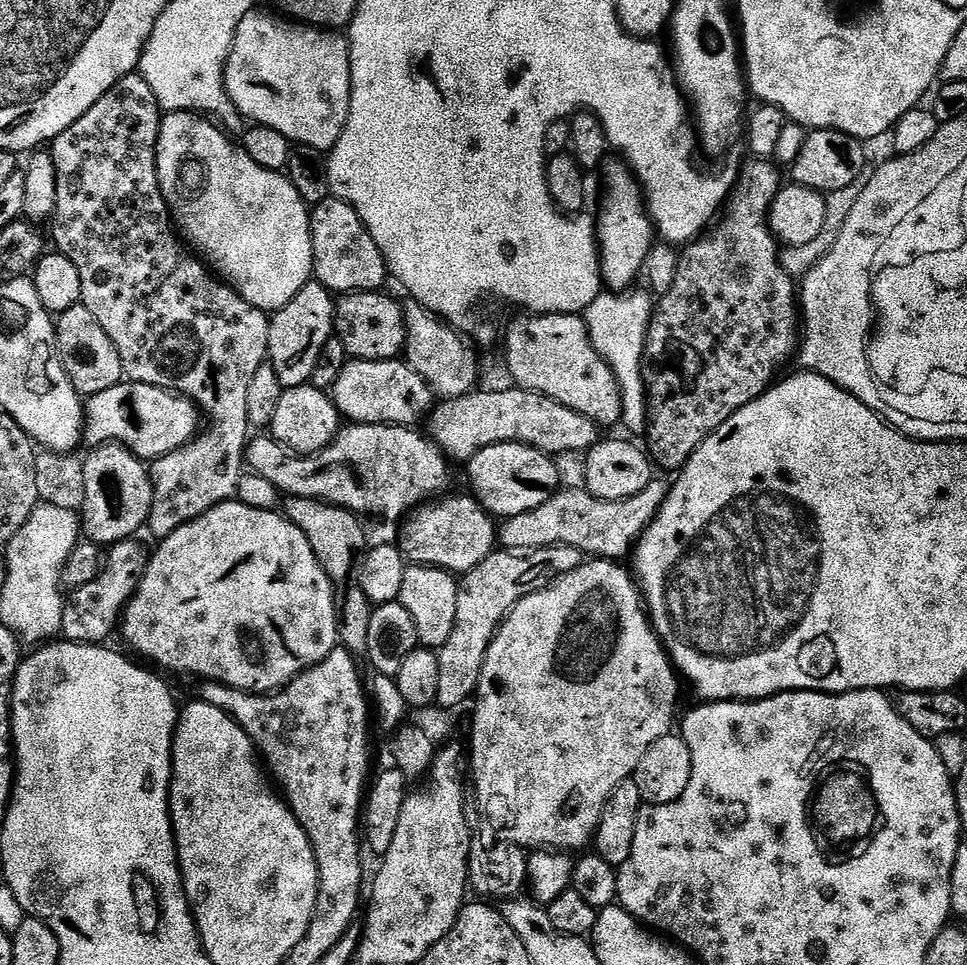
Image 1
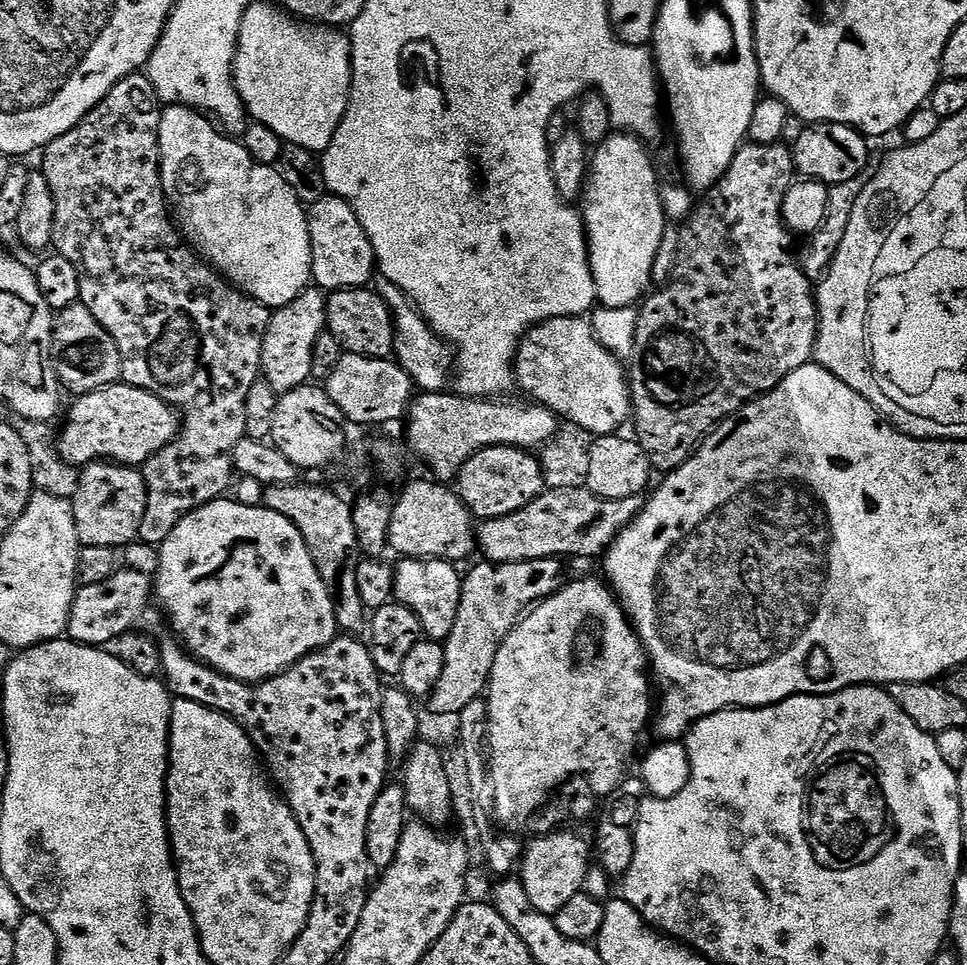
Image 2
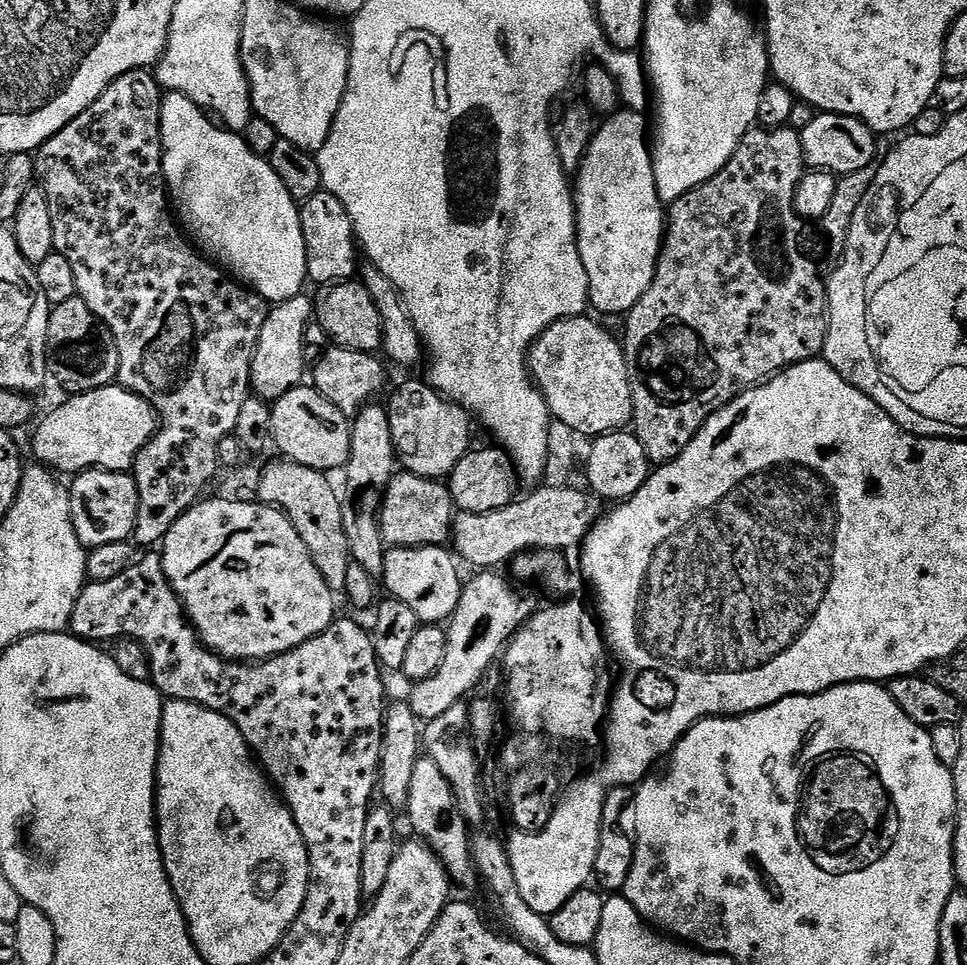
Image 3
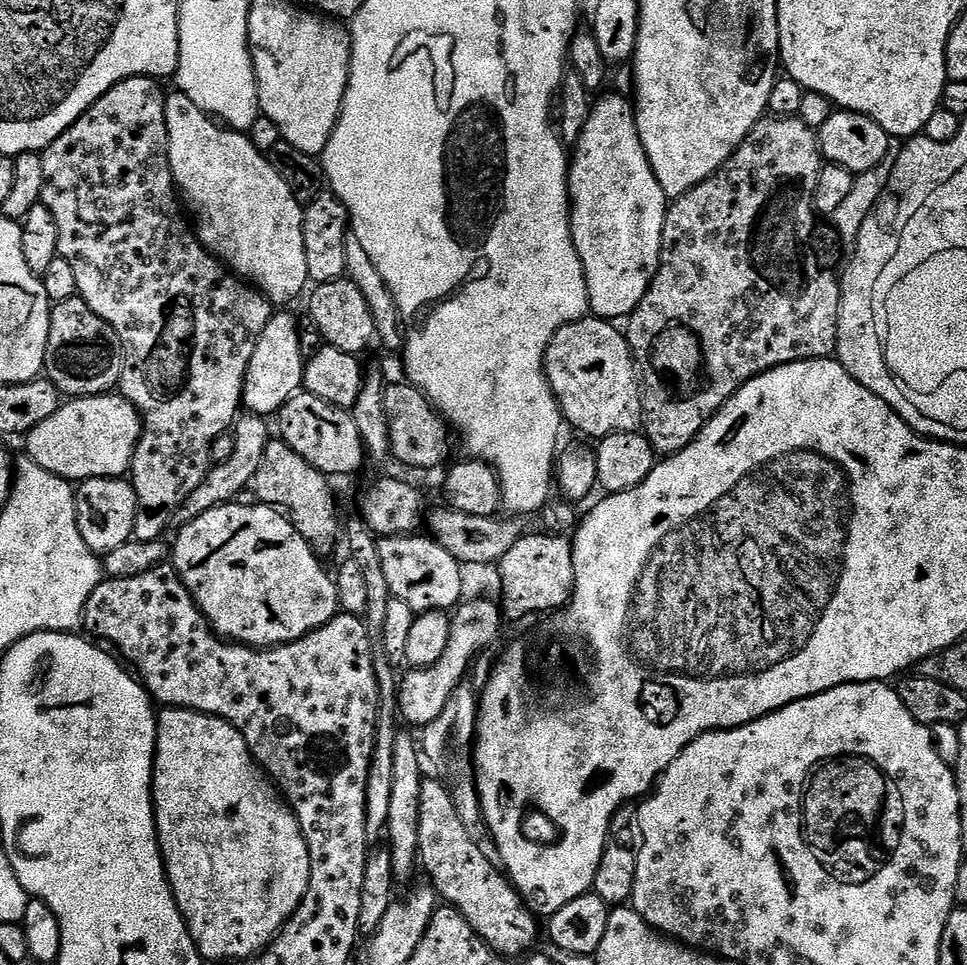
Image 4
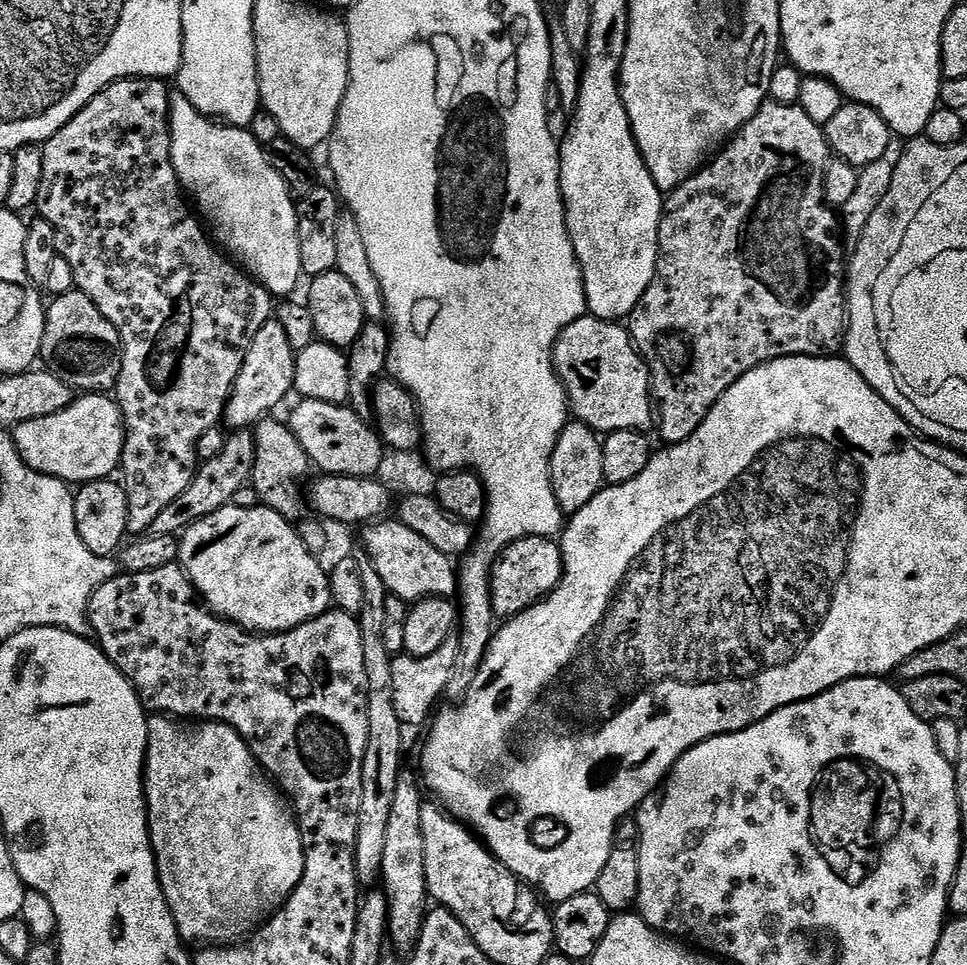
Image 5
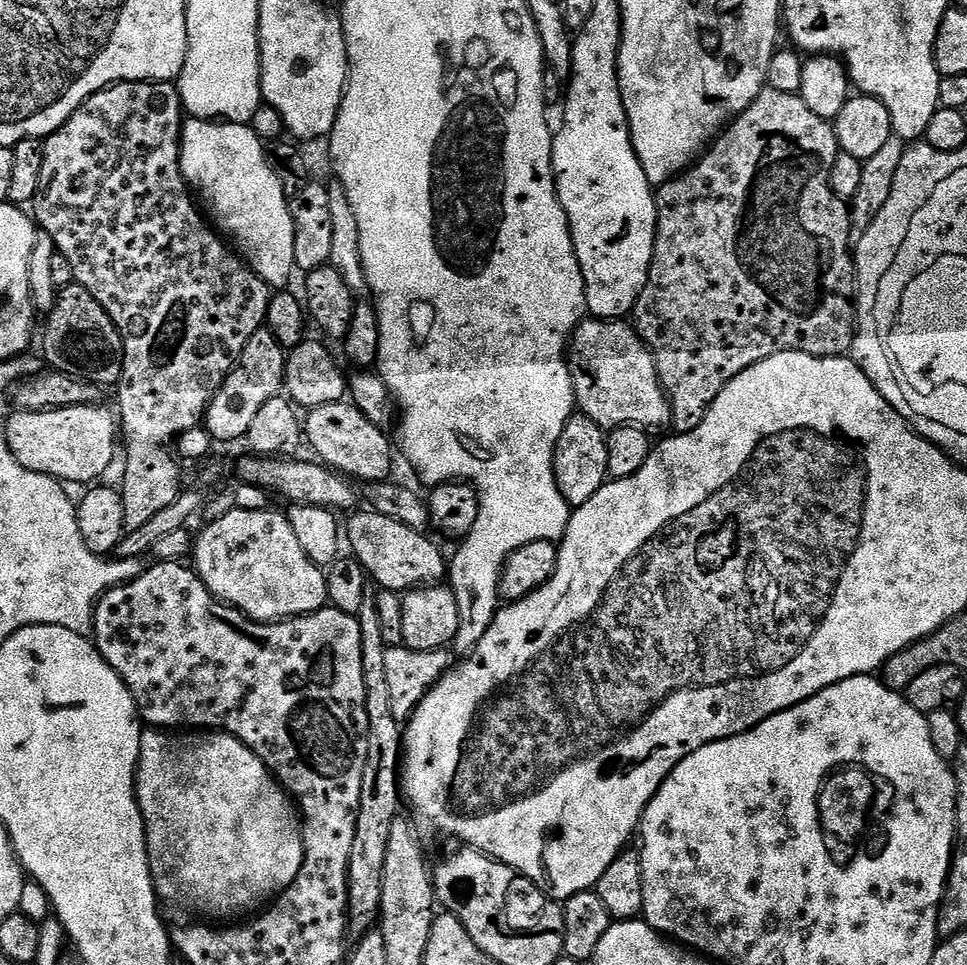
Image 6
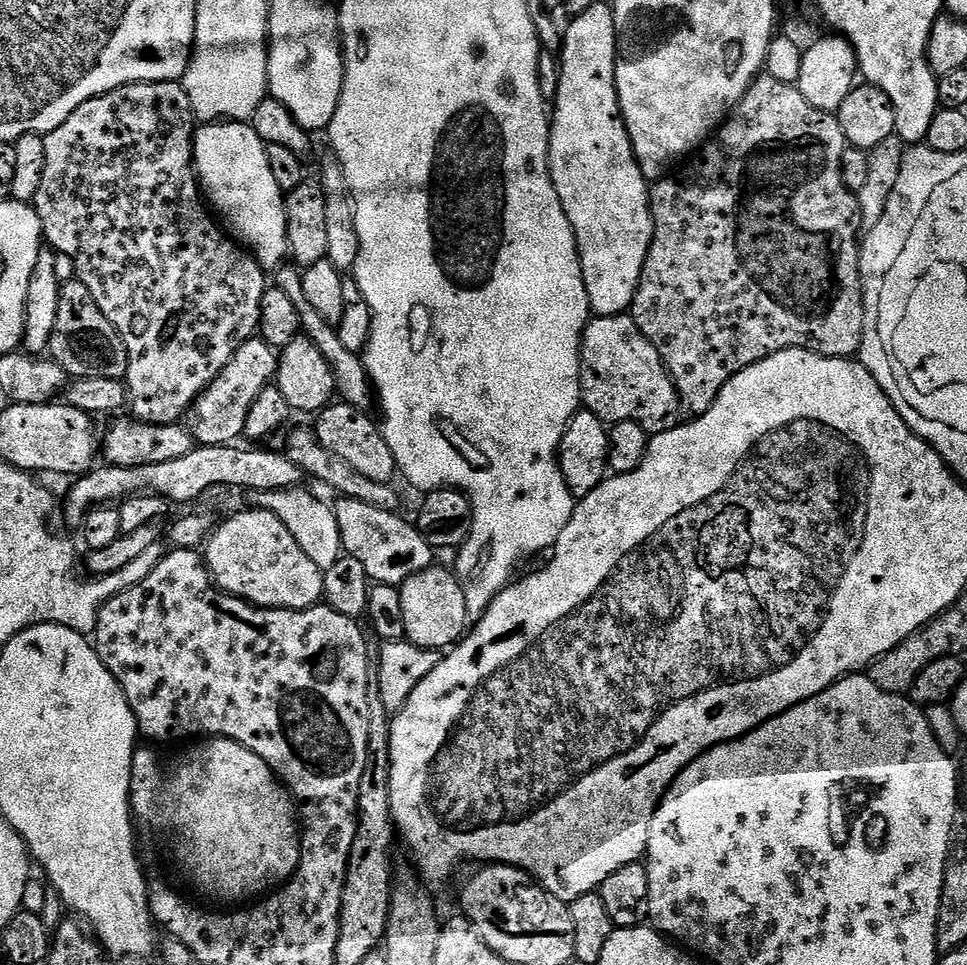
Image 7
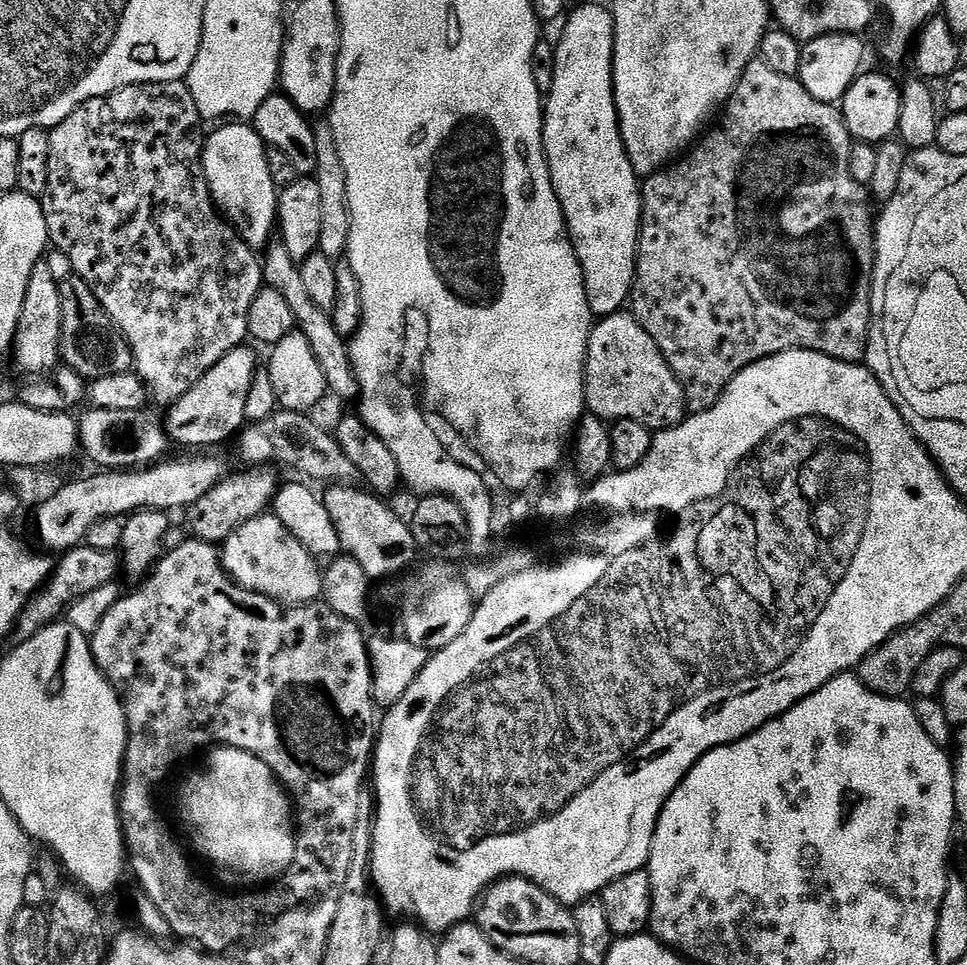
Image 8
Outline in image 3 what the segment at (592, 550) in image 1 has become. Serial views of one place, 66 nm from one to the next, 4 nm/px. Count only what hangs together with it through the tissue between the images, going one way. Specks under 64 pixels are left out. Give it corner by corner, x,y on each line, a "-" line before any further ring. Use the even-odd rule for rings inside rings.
540,486
533,491
537,491
533,496
525,500
517,498
510,506
490,514
460,512
452,523
451,543
456,544
455,555
461,561
464,559
466,563
473,564
476,570
500,570
503,564
505,567
524,552
544,549
567,553
568,548
579,549
591,535
601,515
601,505
587,491
579,492
574,487

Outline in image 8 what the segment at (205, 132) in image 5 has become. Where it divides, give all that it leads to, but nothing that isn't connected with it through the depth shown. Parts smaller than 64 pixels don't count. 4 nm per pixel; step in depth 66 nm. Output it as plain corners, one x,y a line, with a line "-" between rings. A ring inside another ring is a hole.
228,122
217,132
209,131
204,141
204,177
212,201
225,220
253,250
268,247
278,228
276,198
278,189
266,167
266,145
248,122

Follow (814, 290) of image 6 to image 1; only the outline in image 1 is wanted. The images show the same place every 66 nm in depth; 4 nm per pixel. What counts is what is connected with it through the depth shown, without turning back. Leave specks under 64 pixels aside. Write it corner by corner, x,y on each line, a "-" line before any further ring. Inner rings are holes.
752,158
749,161
749,164
744,169
742,167
739,169
736,186
733,188
732,195
723,209
722,219
719,223
711,230
705,231
703,235
693,240
691,244
681,251
684,253
680,256
680,265
676,268
676,277
673,278
672,285
668,288
668,293
661,300
658,300
655,305
652,321
648,327
648,337
644,343
644,363
642,365
644,390
648,397
648,426
646,429
648,444
646,443
646,451
654,461
657,469
665,468
666,471
675,473
683,468
684,463
696,453
698,446
702,446
702,442
706,442
706,438
710,438
710,434
714,434
714,430
718,430
718,426
722,426
722,422
726,422
735,412
742,410
742,406
754,402
764,392
768,391
773,384
777,383
778,377
781,375
780,367
791,356
793,359
797,355
800,346
802,313
798,303
798,284
793,273
789,269
788,273
780,265
780,256
776,253
778,241
772,235
772,227
768,224
768,213
772,211
772,203
782,187
779,172
781,169
768,158

